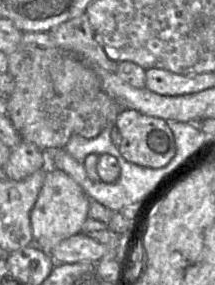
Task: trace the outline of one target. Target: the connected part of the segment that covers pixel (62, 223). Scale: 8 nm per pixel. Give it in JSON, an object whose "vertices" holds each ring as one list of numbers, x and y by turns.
{"vertices":[[49,166,36,203,30,213,34,244,50,253,62,240,80,233,88,218,90,200,82,187,66,172]]}

